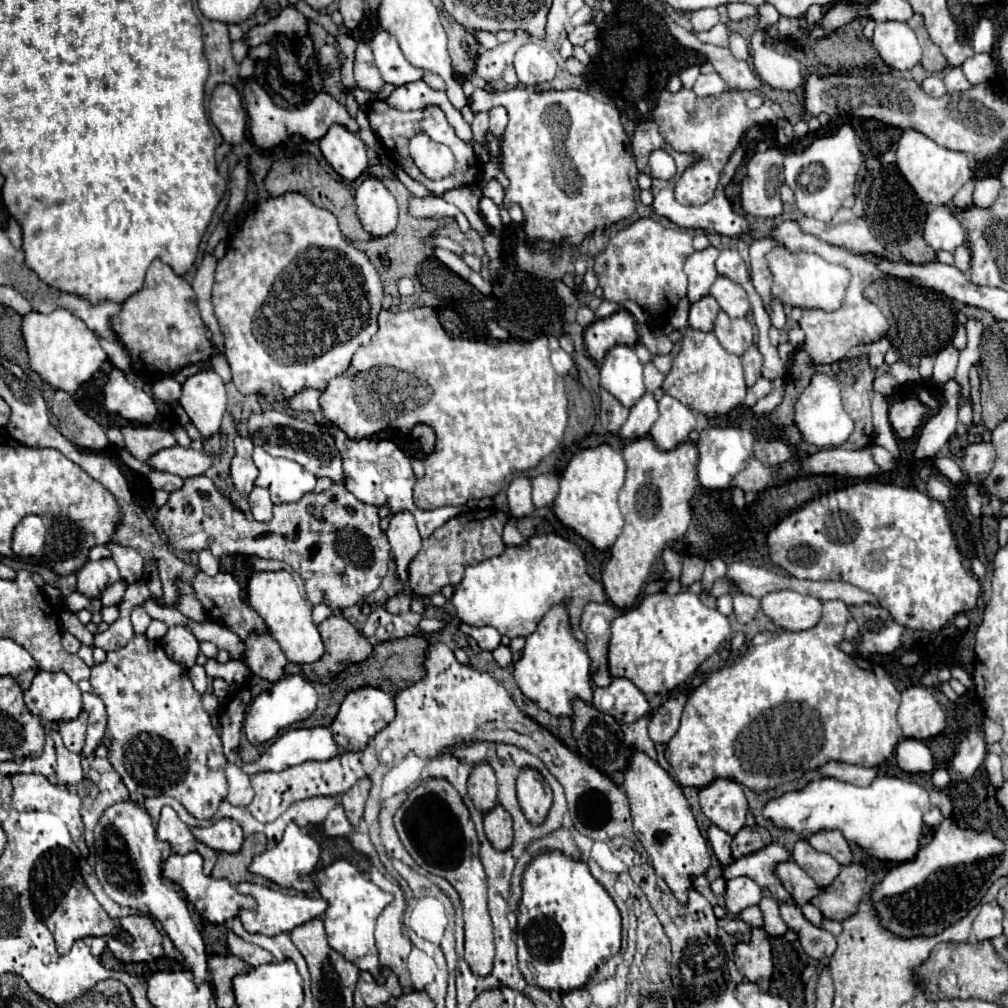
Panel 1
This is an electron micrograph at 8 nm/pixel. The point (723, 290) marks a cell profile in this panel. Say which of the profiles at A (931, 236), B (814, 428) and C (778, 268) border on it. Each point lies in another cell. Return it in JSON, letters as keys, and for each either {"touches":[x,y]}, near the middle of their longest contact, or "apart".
{"A":"apart","B":"apart","C":"apart"}

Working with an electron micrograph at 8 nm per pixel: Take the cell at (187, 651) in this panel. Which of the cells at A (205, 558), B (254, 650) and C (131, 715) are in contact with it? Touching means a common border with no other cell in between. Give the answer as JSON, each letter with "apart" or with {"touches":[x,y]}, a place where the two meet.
{"A":"apart","B":"apart","C":{"touches":[172,658]}}

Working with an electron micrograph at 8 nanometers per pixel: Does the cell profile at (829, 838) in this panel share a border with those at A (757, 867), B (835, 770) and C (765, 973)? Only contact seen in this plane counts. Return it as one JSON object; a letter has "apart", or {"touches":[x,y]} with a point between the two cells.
{"A":"apart","B":"apart","C":"apart"}

